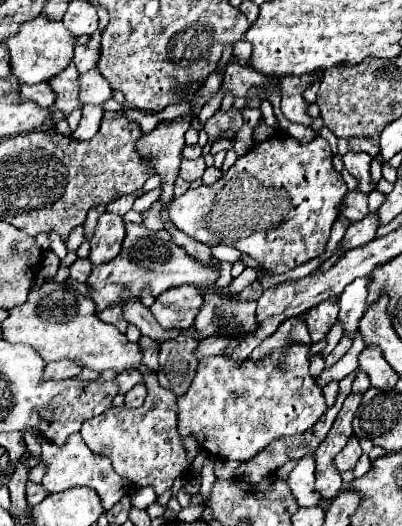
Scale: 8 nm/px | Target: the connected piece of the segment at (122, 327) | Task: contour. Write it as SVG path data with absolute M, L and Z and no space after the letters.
M115 305L115 307L107 307L105 311L101 311L99 313L99 319L101 321L105 321L105 323L111 323L111 325L115 325L121 333L125 333L127 331L127 321L125 321L125 317L123 317L123 307L121 305Z

